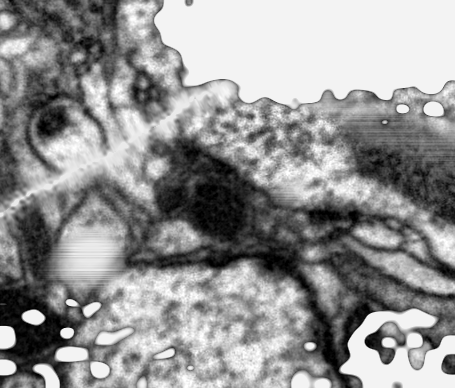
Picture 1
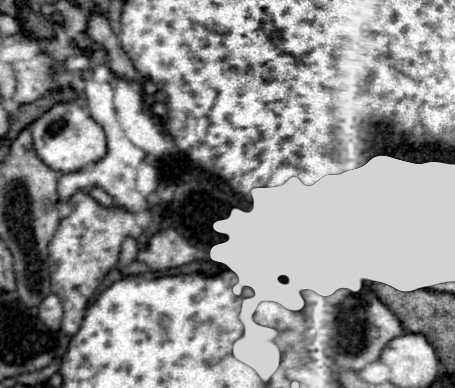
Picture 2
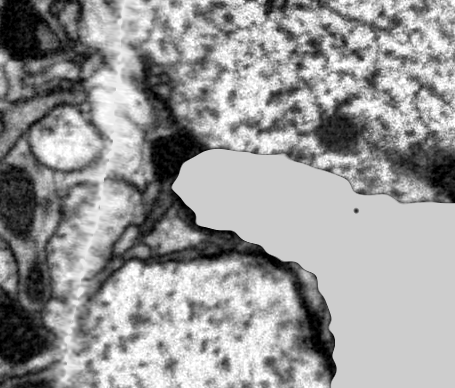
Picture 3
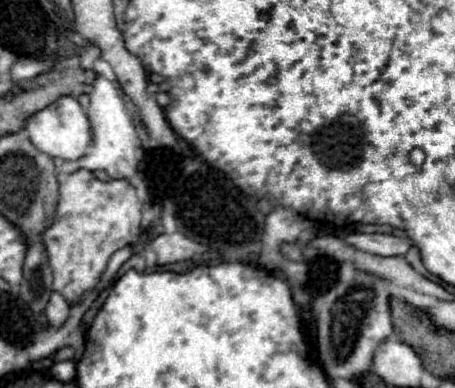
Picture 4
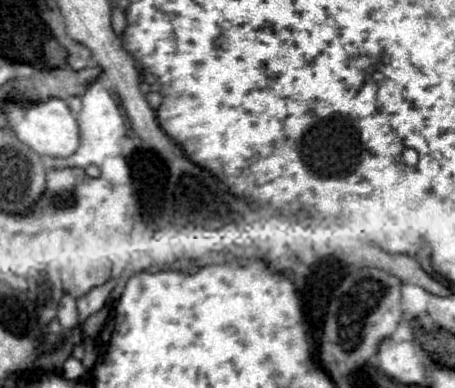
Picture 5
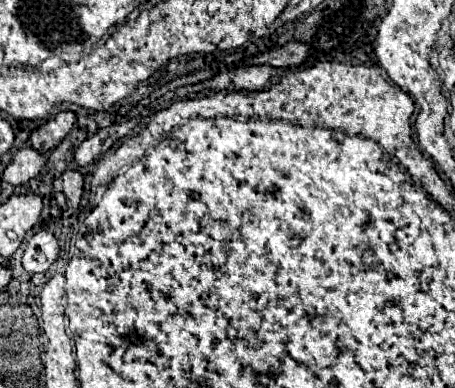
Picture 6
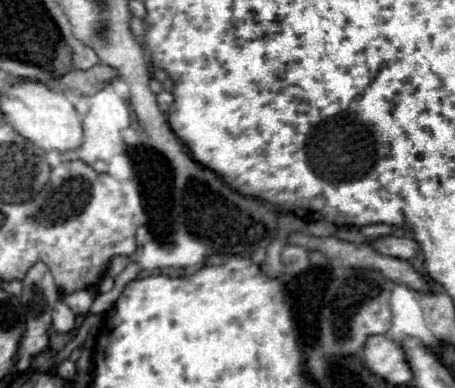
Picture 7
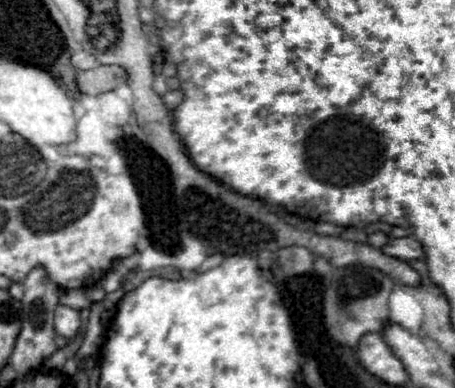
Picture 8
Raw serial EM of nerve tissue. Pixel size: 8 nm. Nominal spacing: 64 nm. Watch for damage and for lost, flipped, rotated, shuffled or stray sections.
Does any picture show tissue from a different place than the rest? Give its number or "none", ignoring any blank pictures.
6

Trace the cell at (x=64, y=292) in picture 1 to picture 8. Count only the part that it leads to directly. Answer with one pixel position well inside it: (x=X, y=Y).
(x=67, y=319)

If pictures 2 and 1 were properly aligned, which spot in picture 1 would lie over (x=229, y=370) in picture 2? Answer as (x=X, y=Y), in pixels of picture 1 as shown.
(x=237, y=359)

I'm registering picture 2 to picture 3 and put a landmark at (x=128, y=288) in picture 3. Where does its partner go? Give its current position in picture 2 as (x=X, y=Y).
(x=125, y=305)

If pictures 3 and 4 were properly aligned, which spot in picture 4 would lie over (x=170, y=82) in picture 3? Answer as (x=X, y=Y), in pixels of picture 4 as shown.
(x=168, y=91)

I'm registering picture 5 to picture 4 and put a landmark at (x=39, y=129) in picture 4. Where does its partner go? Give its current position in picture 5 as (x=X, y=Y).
(x=31, y=130)

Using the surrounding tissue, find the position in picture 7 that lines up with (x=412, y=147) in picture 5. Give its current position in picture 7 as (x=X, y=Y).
(x=420, y=146)

